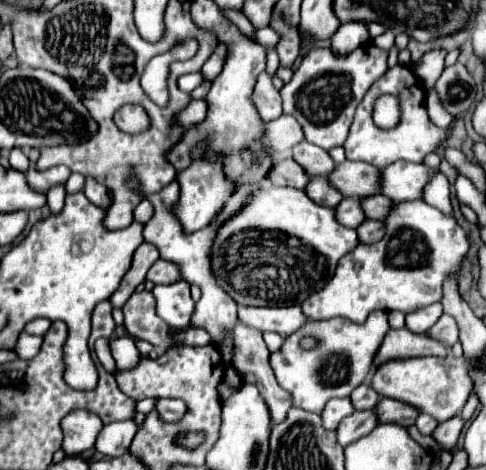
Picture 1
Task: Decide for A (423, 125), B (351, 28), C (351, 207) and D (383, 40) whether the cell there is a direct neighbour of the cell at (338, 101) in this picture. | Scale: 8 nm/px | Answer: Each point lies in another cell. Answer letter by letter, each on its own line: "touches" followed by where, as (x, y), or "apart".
A: touches (359, 103)
B: touches (348, 52)
C: apart
D: touches (378, 46)

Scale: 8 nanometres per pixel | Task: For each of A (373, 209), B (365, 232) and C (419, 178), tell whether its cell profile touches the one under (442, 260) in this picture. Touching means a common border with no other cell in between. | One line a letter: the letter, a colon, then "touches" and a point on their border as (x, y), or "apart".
A: touches (388, 210)
B: touches (376, 240)
C: touches (405, 200)

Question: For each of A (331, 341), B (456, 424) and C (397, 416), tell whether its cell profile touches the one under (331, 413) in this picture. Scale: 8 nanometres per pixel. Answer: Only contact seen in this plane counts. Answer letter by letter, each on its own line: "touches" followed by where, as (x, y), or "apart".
A: touches (331, 399)
B: apart
C: apart

